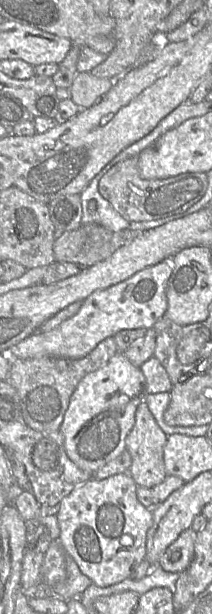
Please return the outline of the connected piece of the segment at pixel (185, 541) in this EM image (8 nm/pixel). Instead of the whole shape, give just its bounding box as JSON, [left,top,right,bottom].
[158,528,196,573]

